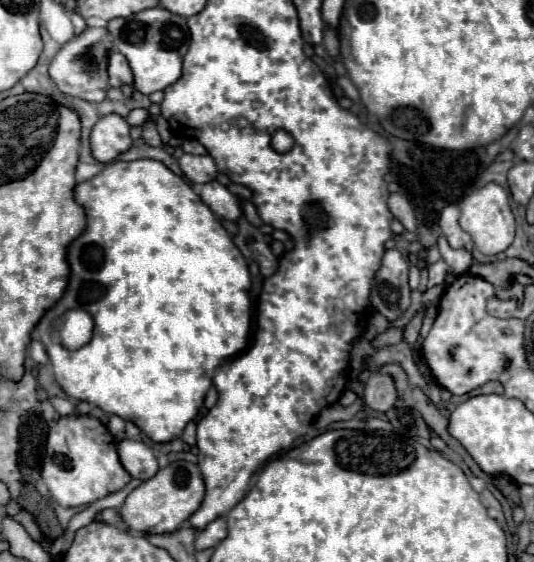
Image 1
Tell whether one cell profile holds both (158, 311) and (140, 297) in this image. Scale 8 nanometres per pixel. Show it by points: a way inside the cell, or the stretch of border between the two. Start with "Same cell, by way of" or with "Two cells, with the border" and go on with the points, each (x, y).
Same cell, by way of (158, 312)

